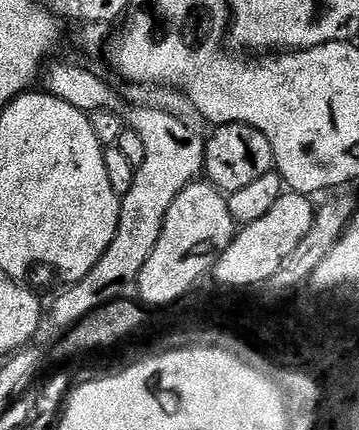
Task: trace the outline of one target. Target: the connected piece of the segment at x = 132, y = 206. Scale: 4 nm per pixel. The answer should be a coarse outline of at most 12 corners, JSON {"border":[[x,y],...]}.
{"border":[[131,108],[145,162],[109,250],[49,304],[72,328],[139,279],[169,206],[203,172],[182,115]]}

